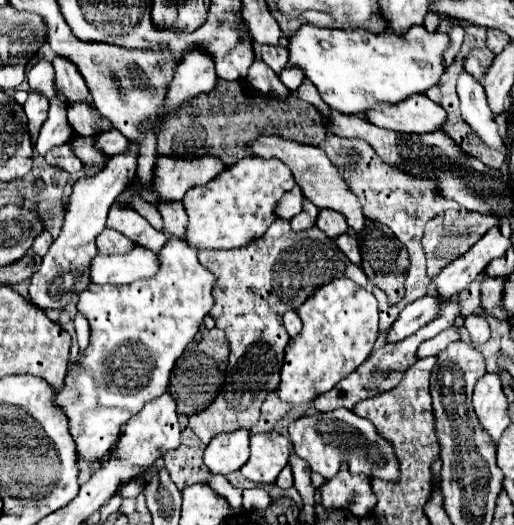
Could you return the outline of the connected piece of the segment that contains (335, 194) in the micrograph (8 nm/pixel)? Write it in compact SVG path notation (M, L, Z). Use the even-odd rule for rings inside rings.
M262 134L258 136L250 148L254 150L256 156L264 156L264 158L278 158L280 162L284 162L290 172L292 172L292 178L294 182L300 186L302 194L306 198L310 198L318 208L332 208L332 210L338 210L340 214L344 214L348 226L360 234L360 230L364 230L366 226L366 216L362 212L362 204L360 200L356 198L356 194L352 192L352 188L348 186L348 182L342 178L340 170L330 162L330 158L326 156L324 150L320 148L314 148L314 146L304 146L304 144L298 144L298 142L292 142L292 140L284 140L284 138L276 138L276 136L268 136L268 134Z

